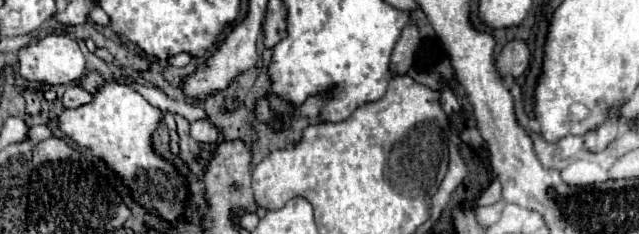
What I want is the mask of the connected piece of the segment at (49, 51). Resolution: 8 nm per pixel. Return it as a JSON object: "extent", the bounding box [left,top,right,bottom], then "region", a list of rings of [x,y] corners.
{"extent":[18,34,85,85],"region":[[[47,34],[45,38],[31,42],[18,52],[18,72],[27,80],[43,82],[49,85],[71,84],[85,74],[85,58],[79,50],[79,44],[69,34]]]}

